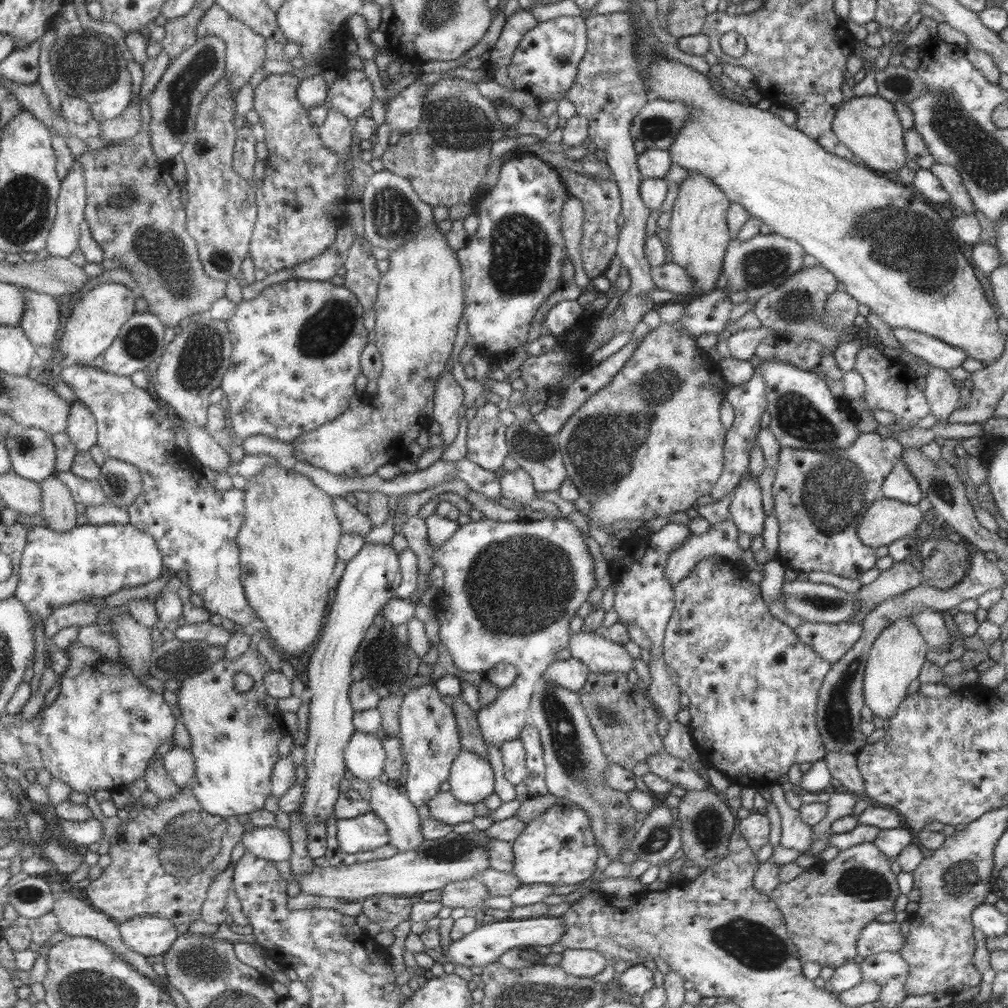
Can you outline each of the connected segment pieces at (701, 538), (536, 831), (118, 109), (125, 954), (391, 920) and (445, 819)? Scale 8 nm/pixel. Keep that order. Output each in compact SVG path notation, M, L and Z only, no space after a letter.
M727 518L725 521L709 525L709 528L703 534L692 534L685 539L681 547L669 553L663 567L663 576L668 586L674 587L680 580L686 577L686 574L689 574L695 568L695 565L700 560L709 556L719 555L720 557L726 557L735 564L743 564L740 554L744 550L737 545L738 528L733 524L733 521Z
M558 800L558 804L551 805L542 816L526 822L511 844L511 873L519 879L520 884L545 883L556 887L588 883L596 875L597 851L588 816L576 805Z
M77 18L69 20L68 24L70 35L59 38L55 45L53 42L57 38L56 30L49 30L42 38L39 82L57 112L62 110L63 97L76 96L84 98L90 104L94 118L98 121L113 120L122 115L134 102L127 60L121 57L119 44L115 38L99 34L95 30L81 28Z
M65 886L65 891L60 899L57 899L53 912L59 917L59 924L61 931L66 935L71 936L88 936L95 940L103 941L107 946L110 946L114 951L126 960L131 966L134 966L141 974L150 978L155 985L159 985L165 993L169 993L169 986L165 984L165 978L157 974L153 970L153 966L149 964L149 958L136 950L133 950L122 937L120 923L113 920L106 912L101 912L100 909L95 908L92 904L87 904L81 899L81 895L76 890L69 889Z
M371 894L362 901L362 913L380 926L383 932L392 932L393 928L409 920L412 903L409 897L396 897L390 894Z
M437 792L429 800L428 810L430 817L439 822L455 825L459 822L470 822L475 817L475 806L457 800L451 792Z

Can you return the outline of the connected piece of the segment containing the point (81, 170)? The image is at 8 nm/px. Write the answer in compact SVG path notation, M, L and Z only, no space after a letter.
M77 160L67 178L62 179L58 215L46 248L50 257L69 258L79 249L86 227L87 201L85 167Z

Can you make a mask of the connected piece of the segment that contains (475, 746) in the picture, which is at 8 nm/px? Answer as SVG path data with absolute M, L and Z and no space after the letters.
M453 695L452 698L453 702L451 702L450 708L455 717L457 731L459 731L459 749L479 754L489 762L487 744L480 734L476 712L465 704L460 695Z

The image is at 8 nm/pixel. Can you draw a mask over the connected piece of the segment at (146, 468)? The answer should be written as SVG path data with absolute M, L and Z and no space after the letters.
M82 364L55 367L55 370L73 391L76 400L86 404L94 412L98 422L97 445L105 456L130 462L138 466L144 474L143 492L128 509L130 523L155 537L168 569L175 572L185 570L190 594L201 598L203 610L207 610L211 615L218 614L221 618L227 618L242 627L257 624L256 614L248 605L240 581L241 550L238 548L238 542L235 542L235 536L238 536L245 518L243 490L231 487L224 491L199 492L201 486L197 486L197 480L201 478L201 474L197 472L197 467L193 466L193 463L179 462L179 441L176 440L173 429L175 425L179 427L180 420L177 414L160 399L151 397L146 389L135 386L128 373L122 376L103 375L100 369Z

